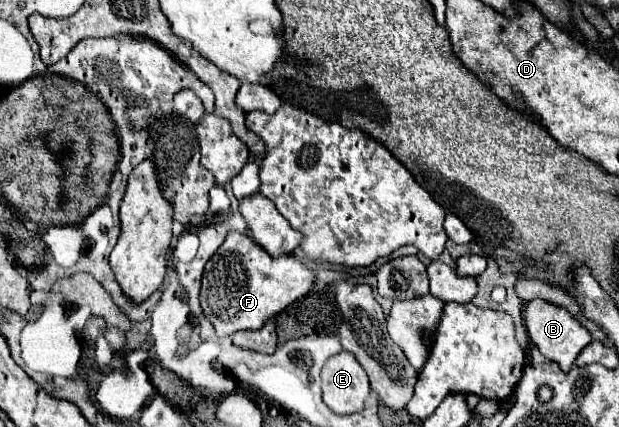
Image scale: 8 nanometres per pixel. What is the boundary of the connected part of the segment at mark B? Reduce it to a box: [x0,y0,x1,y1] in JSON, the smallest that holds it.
[522,299,592,373]

